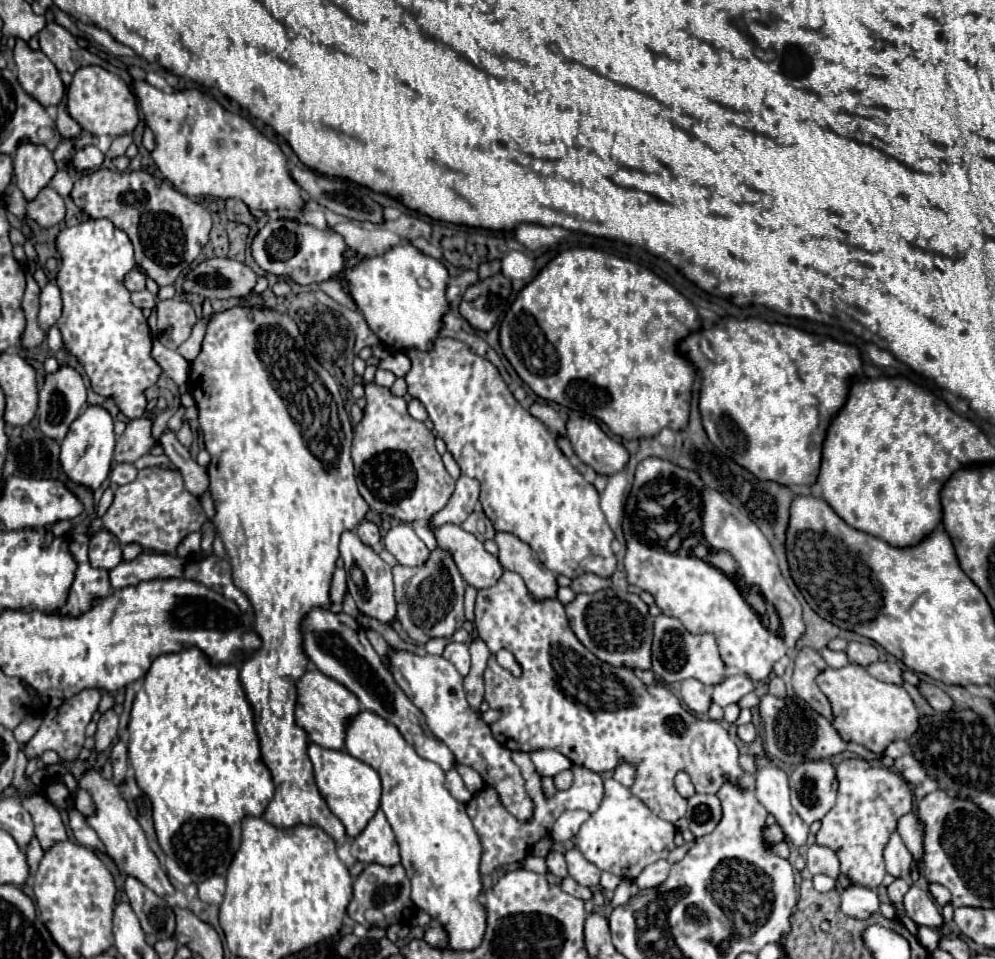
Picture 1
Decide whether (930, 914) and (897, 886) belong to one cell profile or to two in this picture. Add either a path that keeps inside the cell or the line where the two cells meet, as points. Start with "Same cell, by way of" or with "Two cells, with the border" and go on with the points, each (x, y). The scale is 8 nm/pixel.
Two cells, with the border (900, 906), (902, 900), (904, 899), (904, 894), (908, 892), (908, 890), (911, 888), (911, 885)

